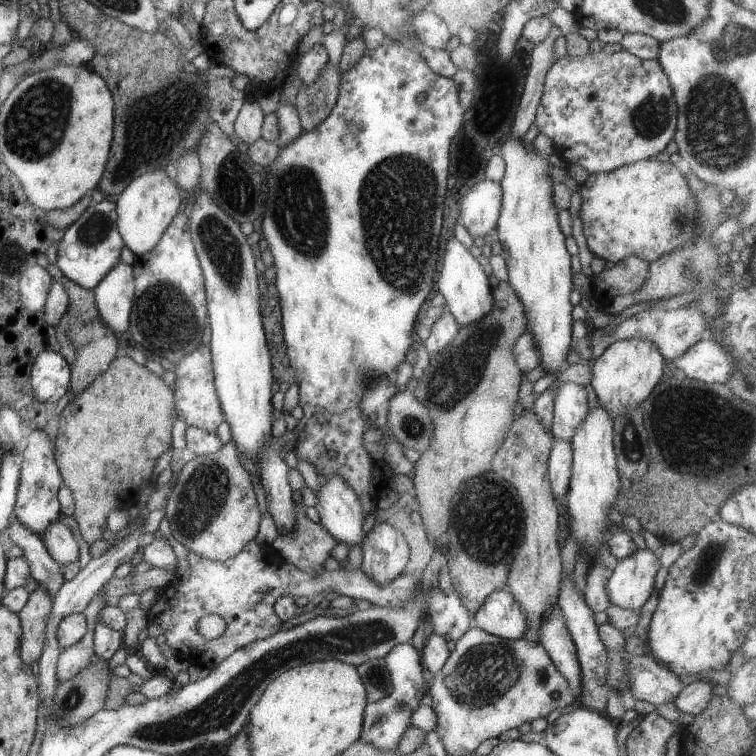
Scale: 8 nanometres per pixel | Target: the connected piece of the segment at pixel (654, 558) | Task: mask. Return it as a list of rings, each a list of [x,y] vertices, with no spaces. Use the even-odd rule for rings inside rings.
[[[647,547],[635,549],[609,572],[605,590],[611,605],[636,611],[654,589],[653,577],[660,570],[659,555]]]

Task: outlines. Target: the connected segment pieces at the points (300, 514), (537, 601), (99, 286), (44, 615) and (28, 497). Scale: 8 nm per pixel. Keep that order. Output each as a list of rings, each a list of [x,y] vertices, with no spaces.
[[[294,502],[296,523],[289,535],[277,537],[270,546],[289,565],[308,573],[317,573],[323,568],[329,551],[336,540],[319,524],[305,515],[303,504]]]
[[[523,409],[511,421],[503,442],[491,459],[491,472],[497,471],[517,491],[525,510],[525,536],[510,562],[505,589],[513,595],[526,616],[526,631],[522,636],[538,642],[537,629],[544,621],[548,608],[556,602],[562,578],[557,546],[557,500],[552,493],[546,462],[552,447],[553,436],[541,424],[531,409]]]
[[[119,261],[105,276],[92,288],[93,300],[100,318],[101,326],[108,327],[122,341],[126,339],[126,330],[129,326],[129,313],[133,304],[134,278],[132,265]]]
[[[37,587],[28,594],[25,606],[17,613],[21,625],[19,658],[29,668],[41,656],[52,600],[45,589]]]
[[[33,429],[26,438],[25,447],[20,454],[22,461],[12,518],[41,538],[50,523],[62,516],[57,501],[57,490],[62,486],[62,478],[55,464],[54,442],[49,439],[47,433],[42,429]]]

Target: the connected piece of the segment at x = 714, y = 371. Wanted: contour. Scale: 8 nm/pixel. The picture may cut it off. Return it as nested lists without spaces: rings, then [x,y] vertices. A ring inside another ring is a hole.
[[[703,337],[669,362],[681,368],[687,378],[703,380],[709,384],[725,384],[730,371],[736,365],[734,358],[710,337]]]

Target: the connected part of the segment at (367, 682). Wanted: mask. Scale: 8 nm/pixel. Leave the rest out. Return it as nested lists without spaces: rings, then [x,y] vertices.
[[[369,659],[356,666],[357,674],[366,690],[367,703],[383,698],[391,688],[391,679],[385,661]]]

